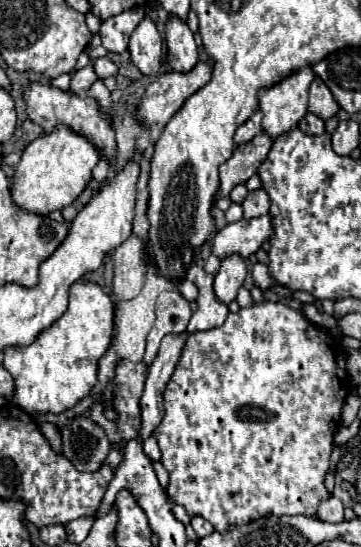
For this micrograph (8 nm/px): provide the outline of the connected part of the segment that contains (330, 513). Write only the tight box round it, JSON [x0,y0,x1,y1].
[316,498,344,522]

